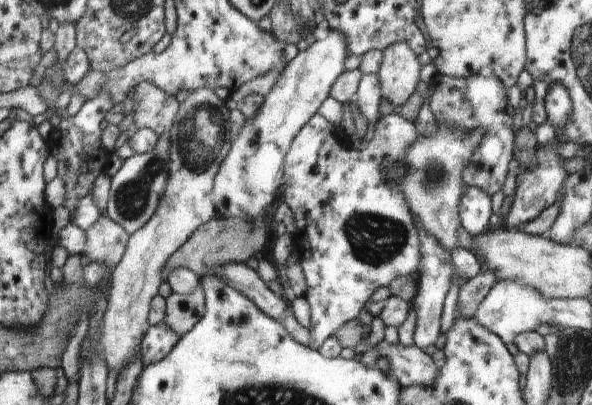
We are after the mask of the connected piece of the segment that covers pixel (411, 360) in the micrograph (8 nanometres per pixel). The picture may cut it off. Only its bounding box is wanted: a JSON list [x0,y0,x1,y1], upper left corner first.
[376,340,439,388]

